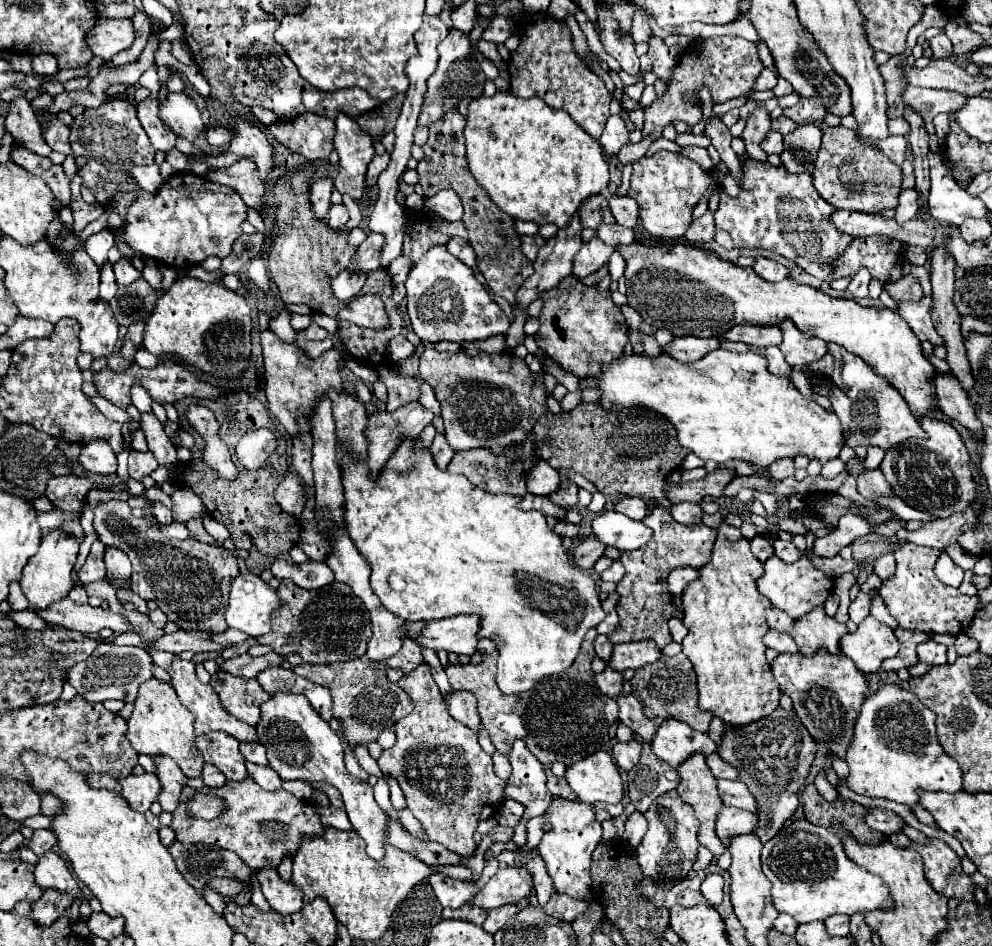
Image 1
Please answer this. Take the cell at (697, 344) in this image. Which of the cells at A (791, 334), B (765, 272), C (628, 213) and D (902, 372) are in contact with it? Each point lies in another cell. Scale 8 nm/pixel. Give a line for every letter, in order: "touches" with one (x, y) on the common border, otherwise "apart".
A: apart
B: apart
C: apart
D: touches (697, 336)

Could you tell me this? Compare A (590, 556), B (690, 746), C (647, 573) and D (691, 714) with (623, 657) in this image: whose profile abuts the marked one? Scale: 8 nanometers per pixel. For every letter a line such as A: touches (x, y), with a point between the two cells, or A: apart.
A: apart
B: apart
C: touches (640, 640)
D: touches (649, 663)

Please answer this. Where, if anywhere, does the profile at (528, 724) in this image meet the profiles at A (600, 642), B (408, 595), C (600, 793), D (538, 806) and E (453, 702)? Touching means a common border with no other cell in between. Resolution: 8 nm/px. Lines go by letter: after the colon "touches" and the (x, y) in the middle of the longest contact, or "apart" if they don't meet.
A: touches (593, 644)
B: touches (495, 671)
C: touches (585, 757)
D: touches (527, 748)
E: touches (475, 700)

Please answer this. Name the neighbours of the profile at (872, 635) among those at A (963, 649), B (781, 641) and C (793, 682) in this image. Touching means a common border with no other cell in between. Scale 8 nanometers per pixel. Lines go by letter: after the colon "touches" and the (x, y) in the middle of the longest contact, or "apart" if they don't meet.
A: apart
B: apart
C: touches (854, 664)

